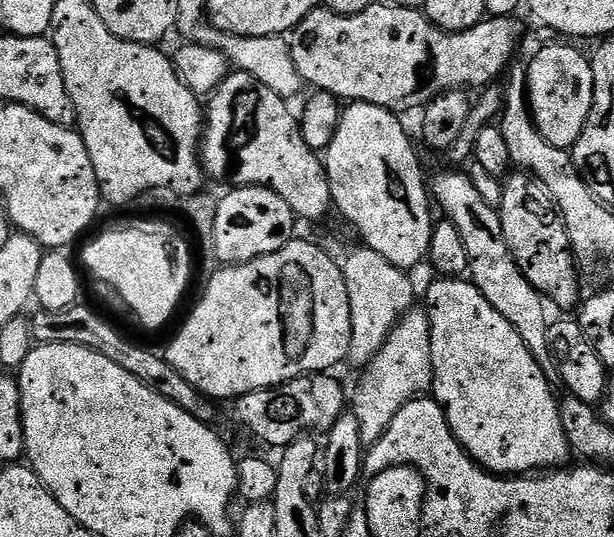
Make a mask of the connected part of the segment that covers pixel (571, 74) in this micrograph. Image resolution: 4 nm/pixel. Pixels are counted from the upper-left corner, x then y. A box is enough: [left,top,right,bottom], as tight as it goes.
[526,43,594,149]

